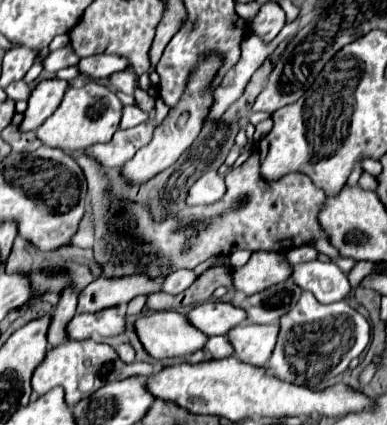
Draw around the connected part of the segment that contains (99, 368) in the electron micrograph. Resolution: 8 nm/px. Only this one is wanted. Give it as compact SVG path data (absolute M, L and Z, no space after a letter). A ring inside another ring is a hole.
M88 339L88 341L64 341L60 345L52 347L46 353L44 361L36 367L36 371L32 375L32 389L38 395L44 395L52 387L60 385L64 389L66 403L72 407L80 399L92 395L96 389L100 389L108 381L118 381L118 379L124 379L128 375L148 375L152 371L152 367L150 369L148 367L150 365L146 365L146 363L132 363L128 367L120 367L116 351L110 345L94 343L92 339ZM138 367L142 367L142 371Z

